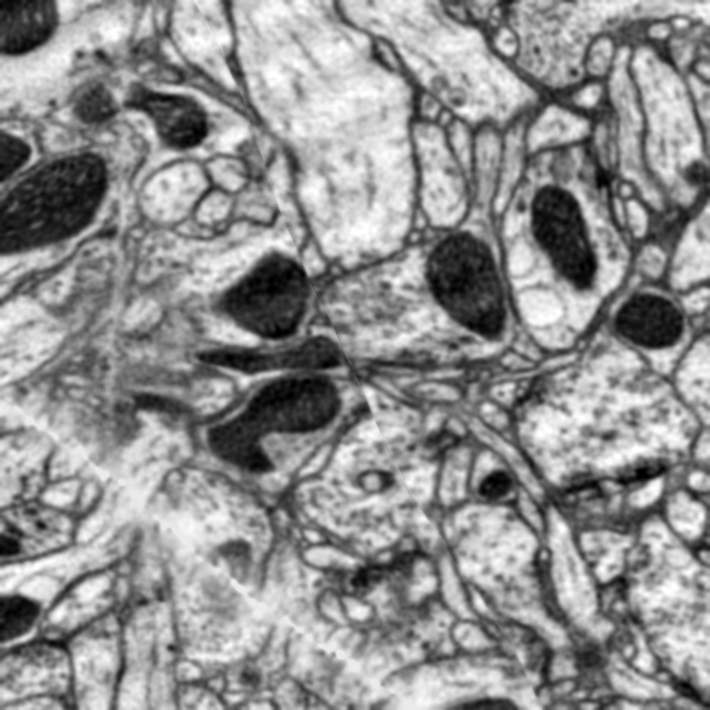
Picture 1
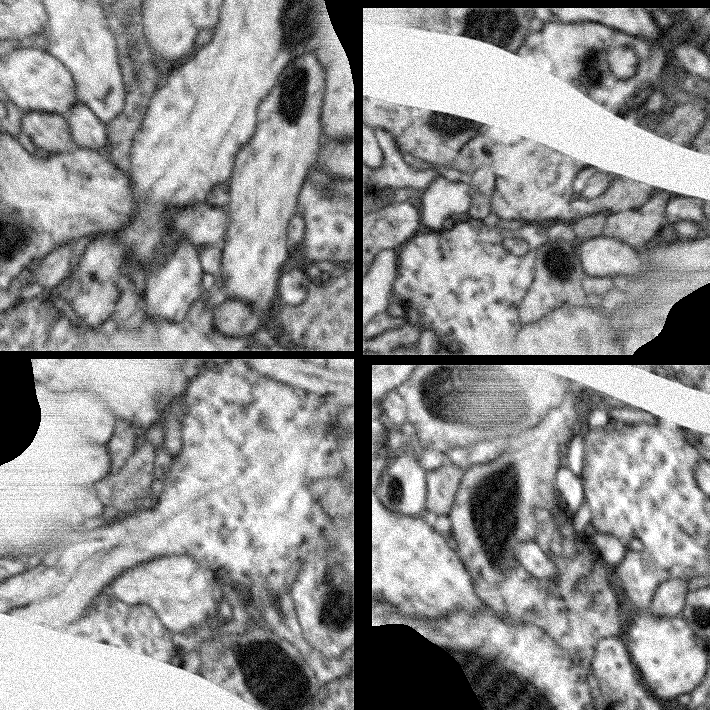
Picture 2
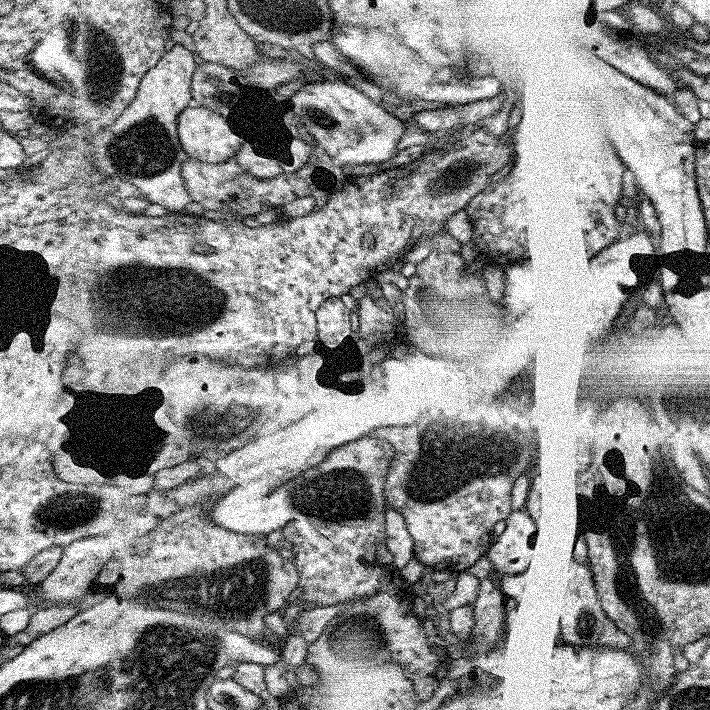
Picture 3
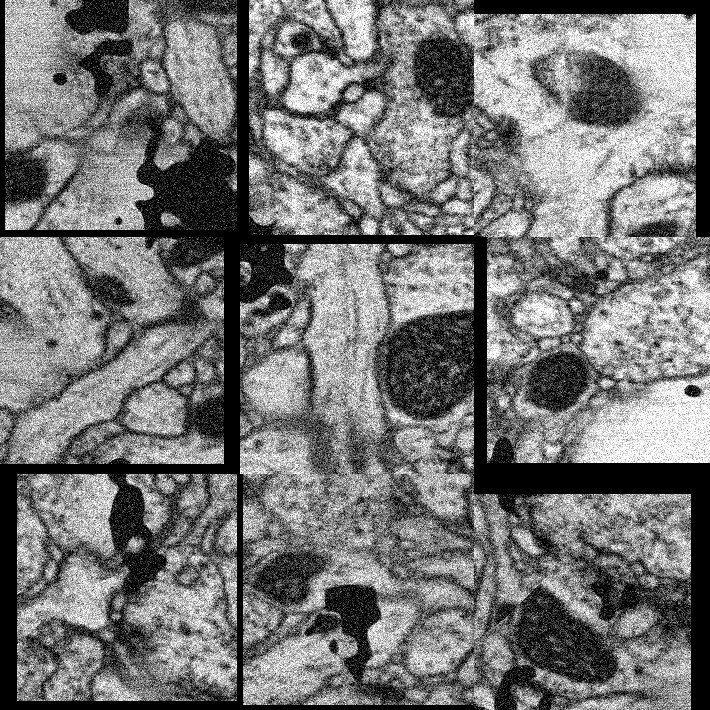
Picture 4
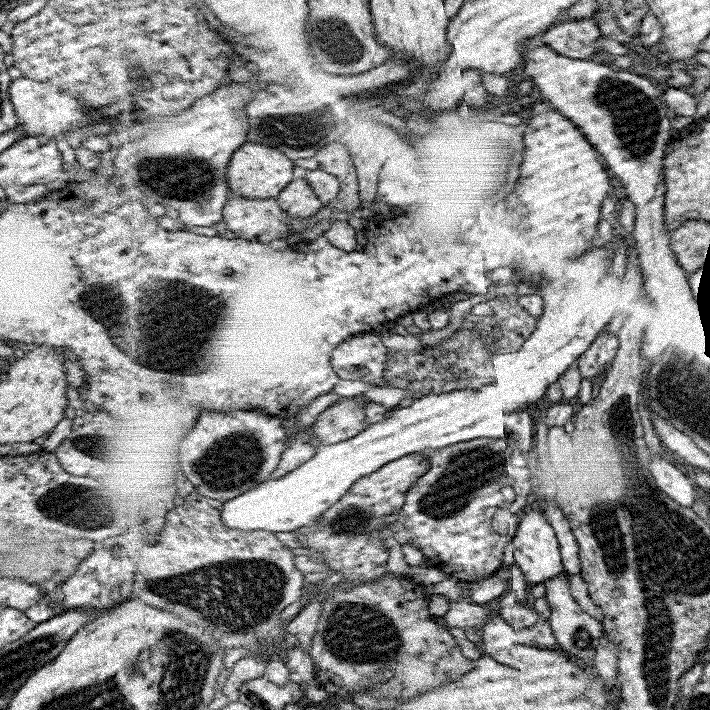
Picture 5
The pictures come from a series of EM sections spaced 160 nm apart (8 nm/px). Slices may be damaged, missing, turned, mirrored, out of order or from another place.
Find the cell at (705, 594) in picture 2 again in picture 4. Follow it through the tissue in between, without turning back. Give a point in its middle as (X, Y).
(294, 38)

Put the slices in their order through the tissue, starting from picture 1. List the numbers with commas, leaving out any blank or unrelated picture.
1, 2, 4, 5, 3

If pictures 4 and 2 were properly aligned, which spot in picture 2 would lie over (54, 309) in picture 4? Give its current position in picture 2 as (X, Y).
(200, 127)

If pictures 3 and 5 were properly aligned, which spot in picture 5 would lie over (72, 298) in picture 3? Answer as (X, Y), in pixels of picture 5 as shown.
(125, 327)

